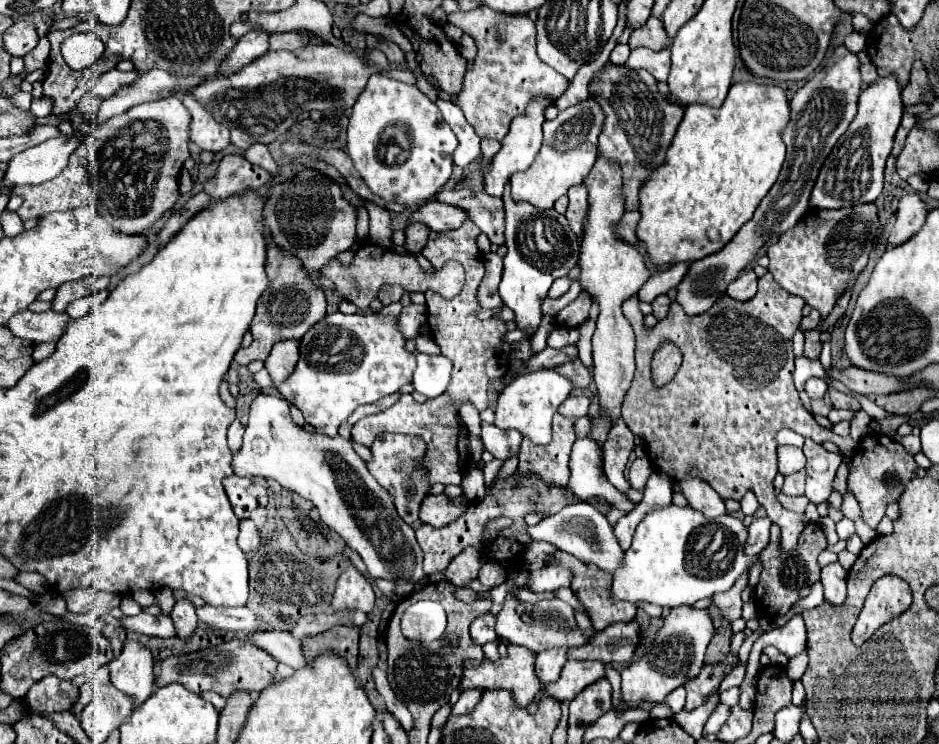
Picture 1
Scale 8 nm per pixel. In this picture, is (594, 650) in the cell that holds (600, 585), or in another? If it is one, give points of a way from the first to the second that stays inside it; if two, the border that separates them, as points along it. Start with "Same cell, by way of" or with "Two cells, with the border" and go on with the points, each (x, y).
Two cells, with the border (593, 632), (604, 630), (604, 628), (614, 625), (615, 623), (631, 622), (635, 619)

